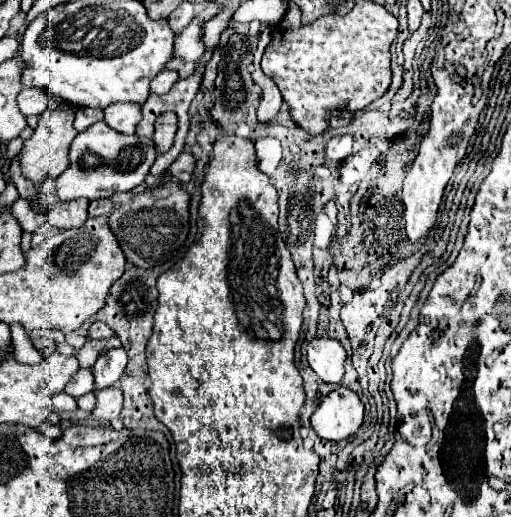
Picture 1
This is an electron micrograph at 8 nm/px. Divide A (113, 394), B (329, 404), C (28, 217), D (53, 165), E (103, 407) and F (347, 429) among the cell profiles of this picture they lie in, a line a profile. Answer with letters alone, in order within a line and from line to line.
A E
B F
C
D

